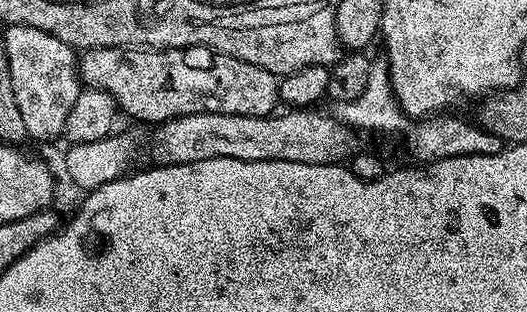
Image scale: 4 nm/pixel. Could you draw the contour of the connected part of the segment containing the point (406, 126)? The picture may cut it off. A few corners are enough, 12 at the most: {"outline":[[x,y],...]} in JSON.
{"outline":[[370,58],[368,84],[333,117],[406,145],[419,163],[499,154],[500,136],[450,116],[406,117]]}

